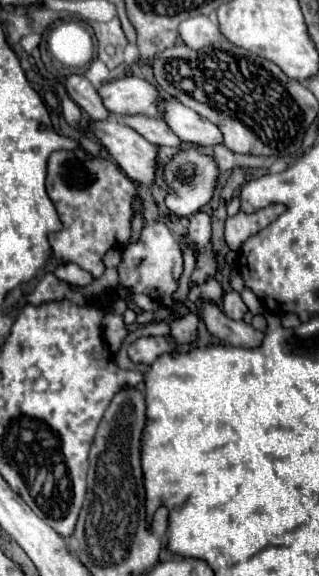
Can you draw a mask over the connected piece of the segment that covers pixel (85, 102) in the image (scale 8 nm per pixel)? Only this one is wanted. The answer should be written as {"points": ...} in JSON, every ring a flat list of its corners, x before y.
{"points":[[84,75,68,77,66,89,68,95,78,103,78,107,84,109,94,121,104,121,104,117,108,117,108,109,104,109,104,103,100,101,100,93]]}

